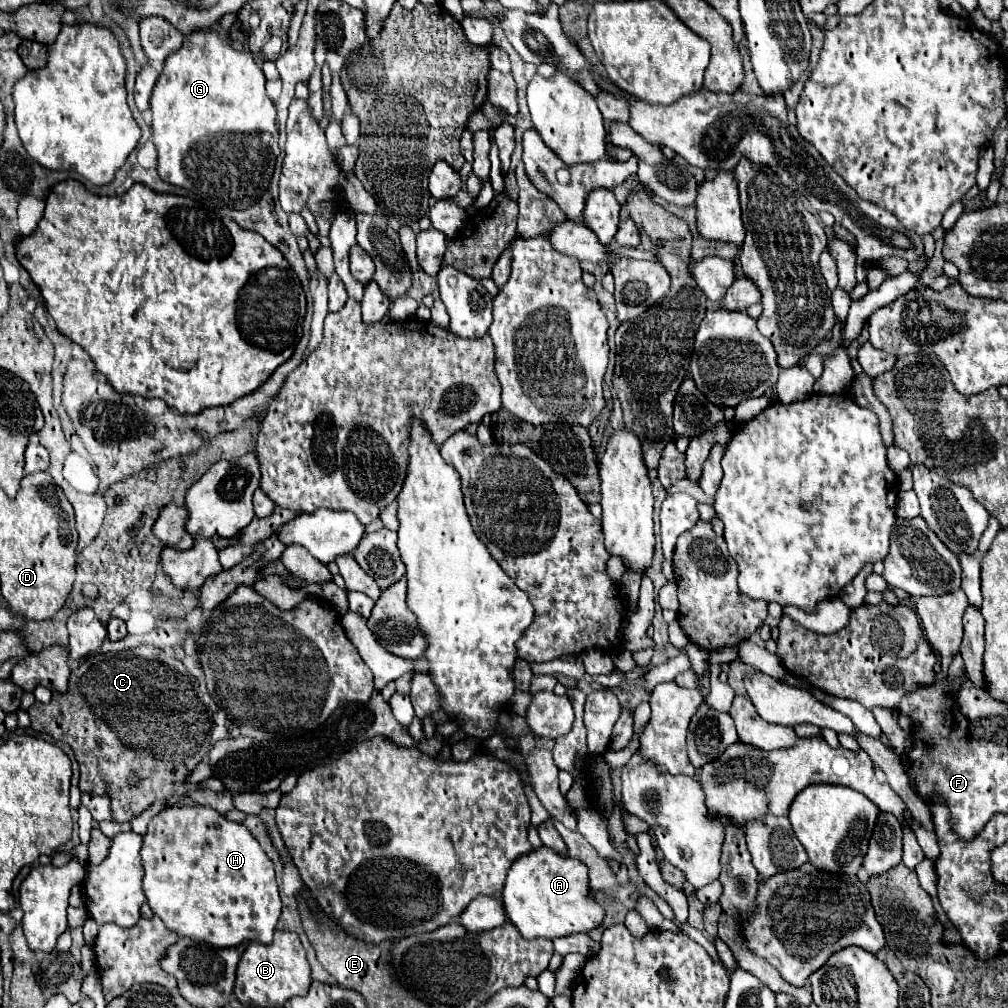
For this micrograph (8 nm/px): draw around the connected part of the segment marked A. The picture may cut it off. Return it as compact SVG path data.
M541 846L529 854L519 856L509 874L501 894L507 910L507 918L517 926L523 938L561 938L579 932L591 932L601 926L605 908L595 900L589 888L587 866L569 856L561 856L555 850Z

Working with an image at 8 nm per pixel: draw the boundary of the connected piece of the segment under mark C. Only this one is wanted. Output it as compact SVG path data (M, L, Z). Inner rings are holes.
M137 646L131 650L107 654L97 652L85 658L71 672L67 694L53 694L53 700L49 704L35 702L27 712L31 718L31 728L35 732L45 732L53 740L65 742L73 748L75 758L81 766L81 792L103 796L107 780L113 822L129 822L147 810L155 800L173 796L173 786L183 784L209 752L213 714L217 712L217 704L213 702L209 690L201 684L205 682L185 670L183 662L167 656L155 646ZM131 774L139 778L139 786L127 786L127 778L131 778Z

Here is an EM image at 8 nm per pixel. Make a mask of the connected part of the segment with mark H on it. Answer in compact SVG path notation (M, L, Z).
M169 806L149 822L147 834L143 836L141 858L145 868L143 892L153 914L157 914L169 930L219 948L239 946L251 940L271 944L281 914L275 870L259 842L255 842L255 836L243 824L227 820L209 806Z

